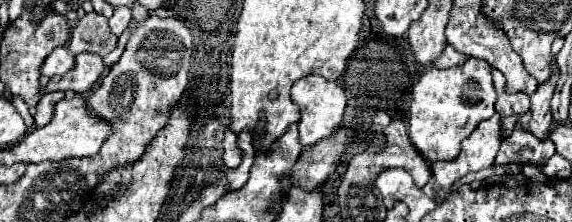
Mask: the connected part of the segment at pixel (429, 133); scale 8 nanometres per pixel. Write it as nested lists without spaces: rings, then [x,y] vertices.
[[[471,58],[463,66],[427,70],[411,94],[409,108],[409,138],[425,160],[455,160],[461,152],[461,142],[477,128],[479,122],[495,114],[497,92],[491,80],[491,68],[483,60]]]

